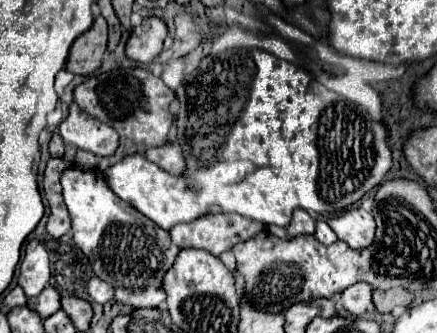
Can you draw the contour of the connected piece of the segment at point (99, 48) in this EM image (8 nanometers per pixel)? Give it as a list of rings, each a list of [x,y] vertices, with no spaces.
[[[98,16],[92,28],[74,40],[66,62],[66,70],[78,76],[92,76],[100,68],[104,52],[106,52],[106,20]]]

